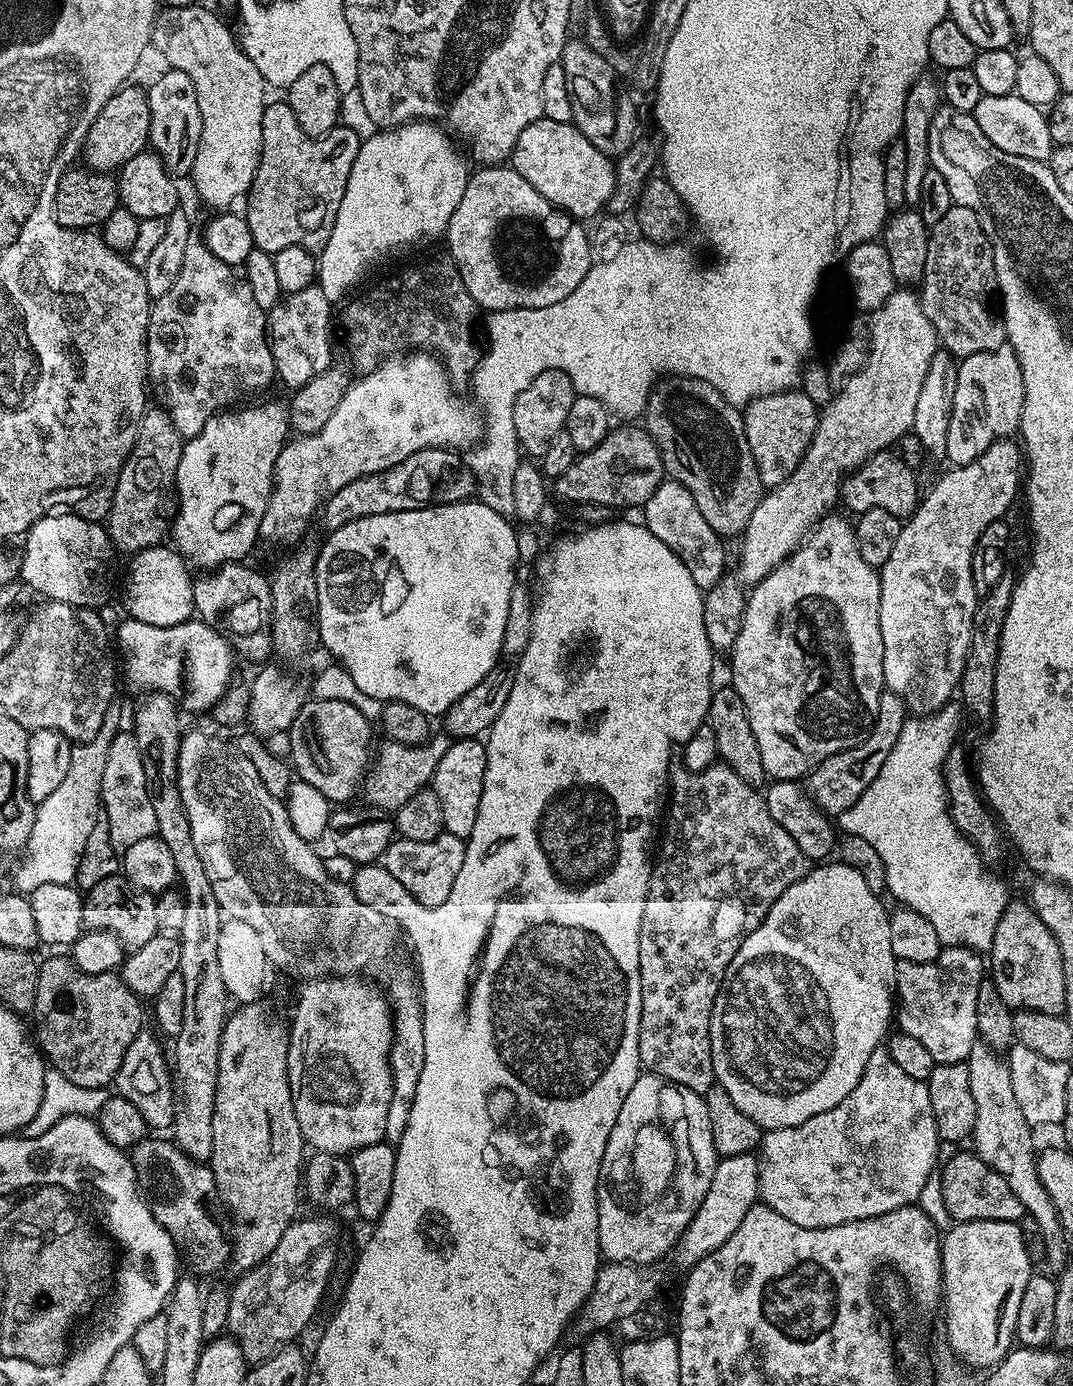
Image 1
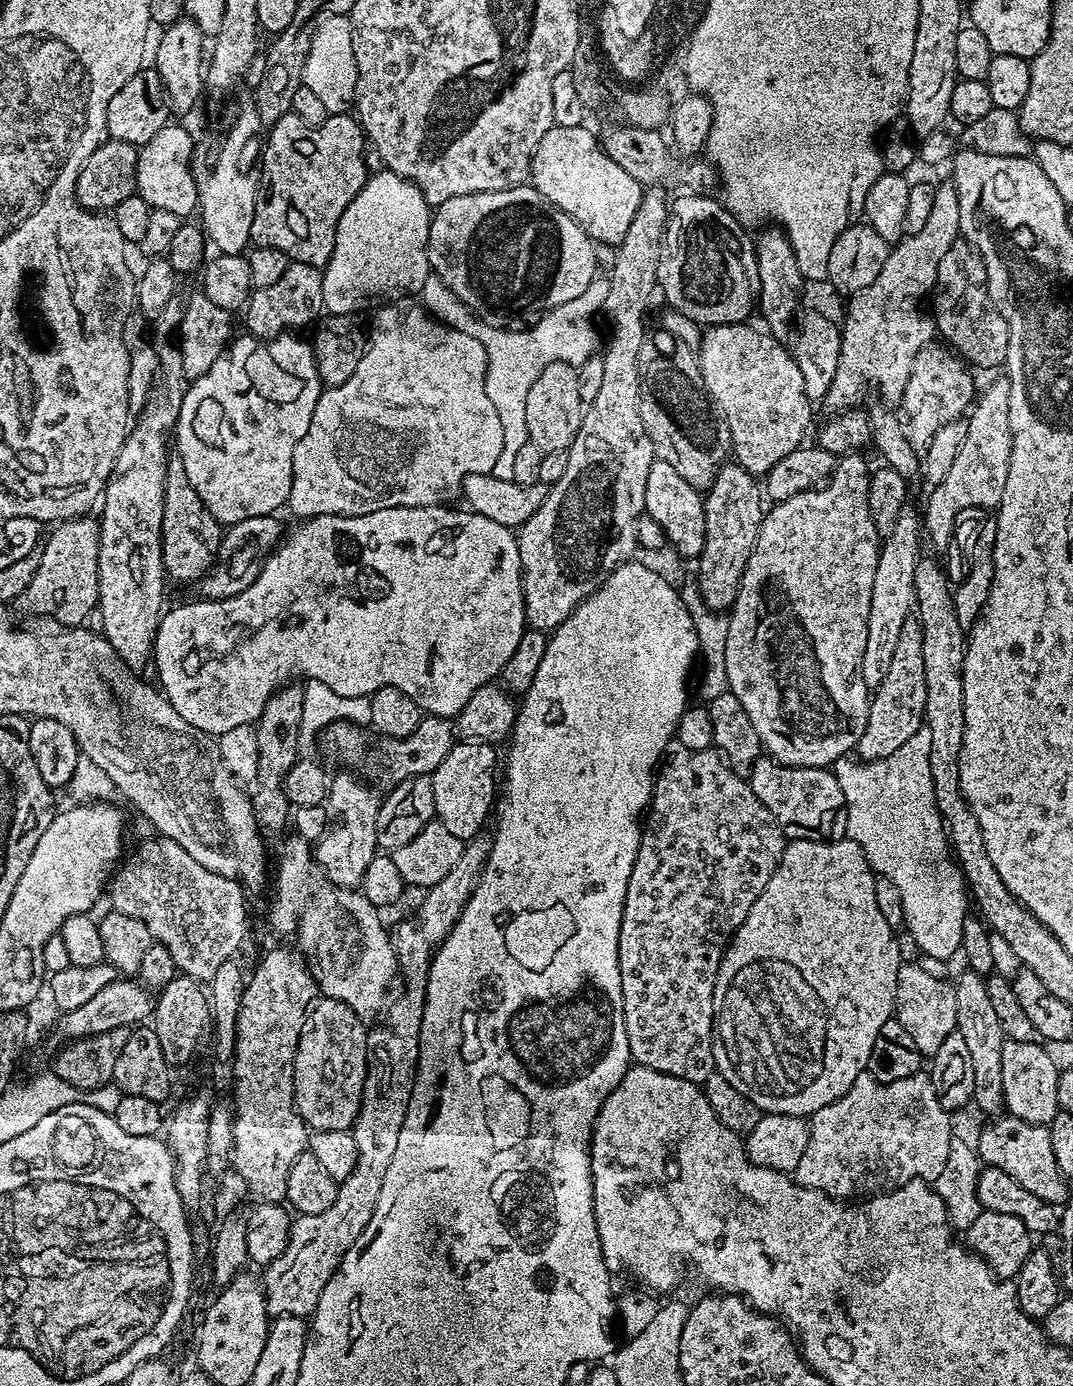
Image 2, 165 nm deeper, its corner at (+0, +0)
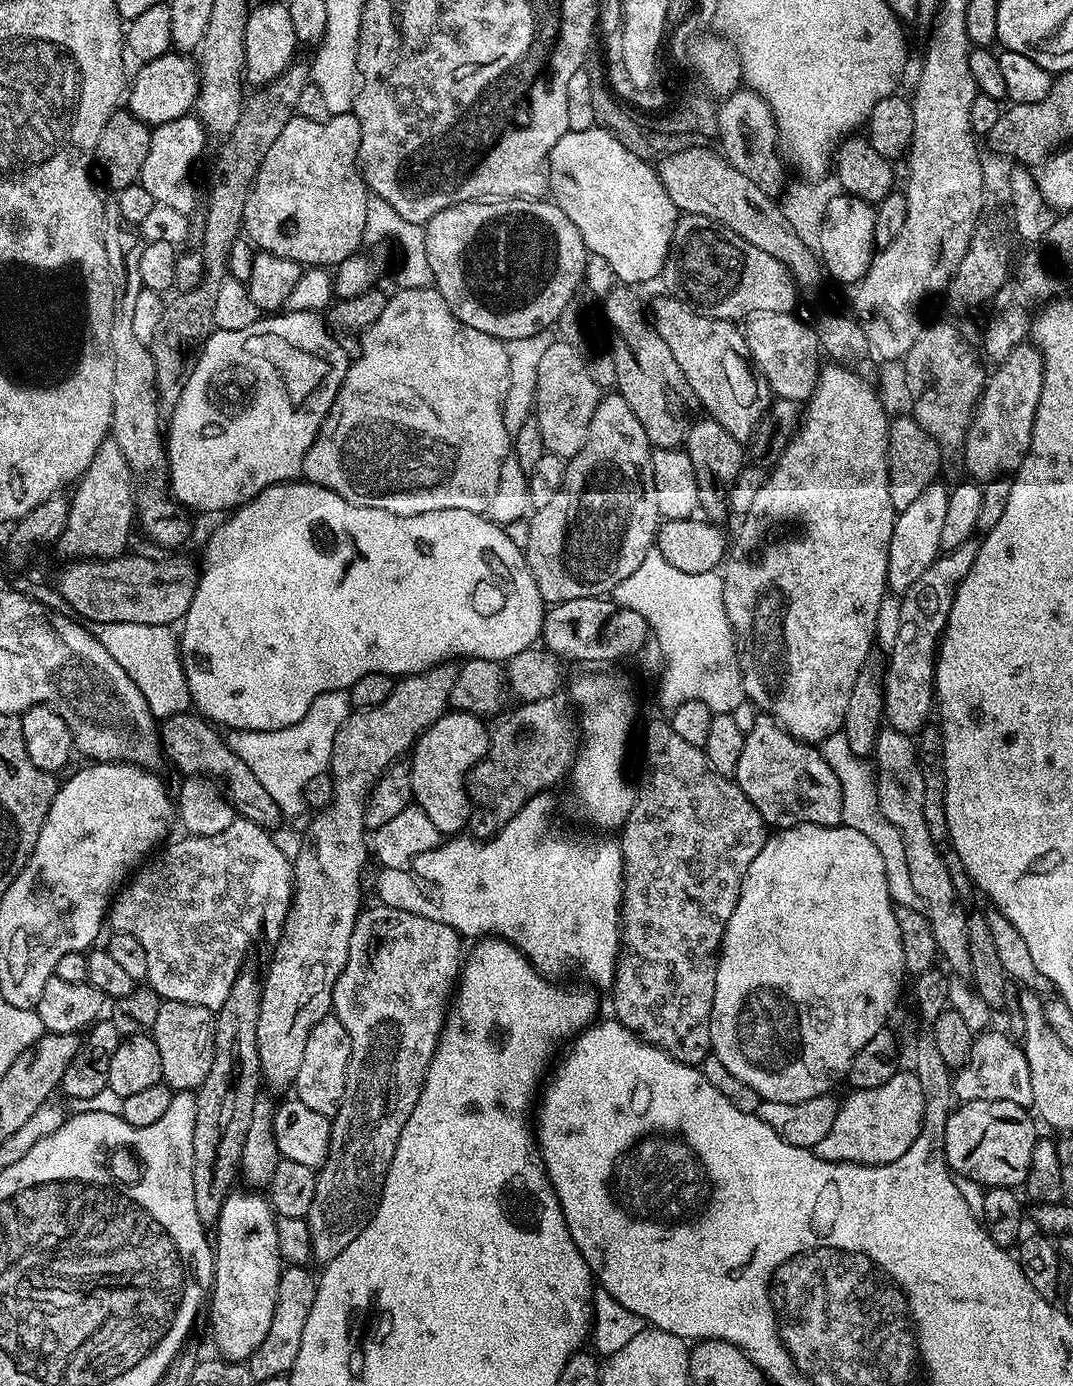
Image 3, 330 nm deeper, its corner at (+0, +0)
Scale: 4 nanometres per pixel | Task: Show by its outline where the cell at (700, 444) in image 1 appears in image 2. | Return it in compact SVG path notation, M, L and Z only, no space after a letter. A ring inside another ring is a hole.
M657 330L649 335L638 354L638 382L641 392L641 416L645 435L650 438L656 451L657 460L670 462L690 486L707 490L714 482L718 470L729 463L732 456L732 435L720 415L713 399L704 388L697 353L693 345L678 340L670 332Z

